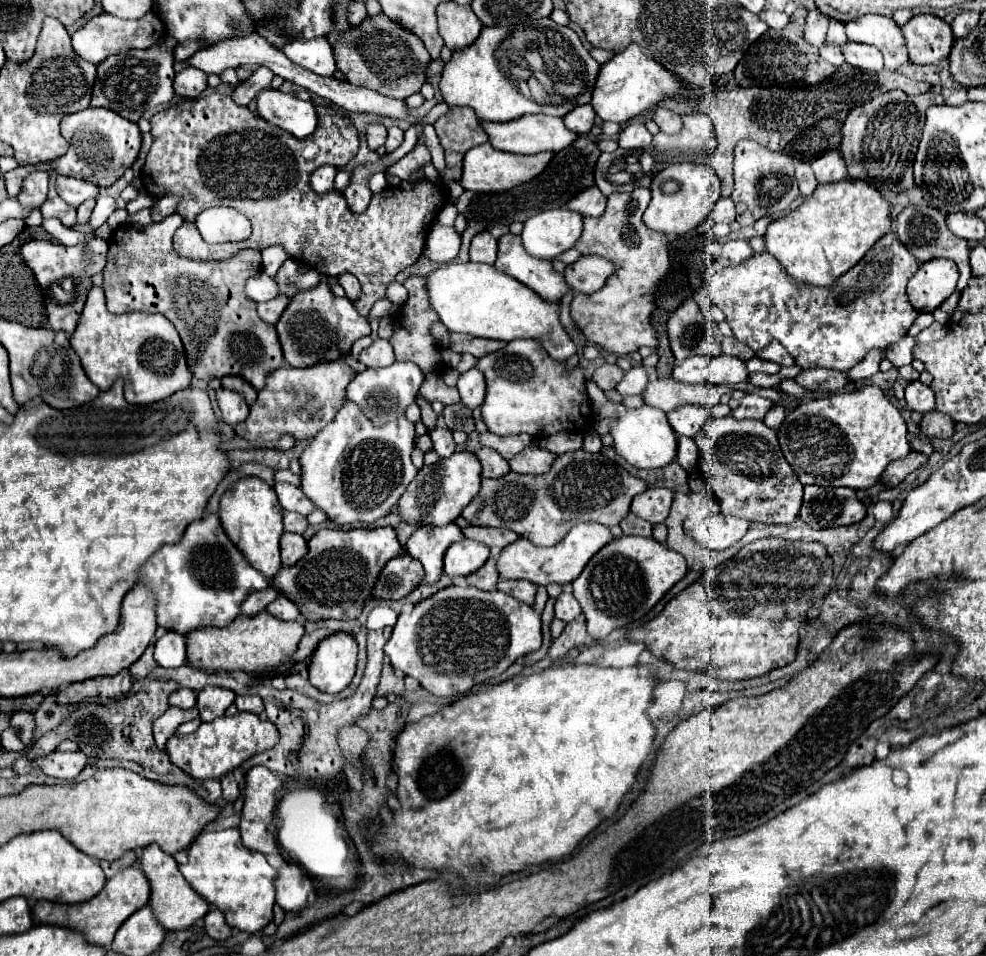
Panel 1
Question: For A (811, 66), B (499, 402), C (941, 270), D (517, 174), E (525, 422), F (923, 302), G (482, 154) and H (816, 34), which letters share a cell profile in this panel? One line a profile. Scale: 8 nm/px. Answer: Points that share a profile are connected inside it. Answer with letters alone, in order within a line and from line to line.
A
B E
C F
D G
H

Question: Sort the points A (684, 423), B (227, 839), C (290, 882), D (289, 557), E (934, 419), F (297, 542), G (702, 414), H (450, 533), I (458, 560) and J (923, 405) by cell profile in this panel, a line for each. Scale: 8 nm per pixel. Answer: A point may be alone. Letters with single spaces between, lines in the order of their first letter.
A G
B
C
D F
E
H
I
J

